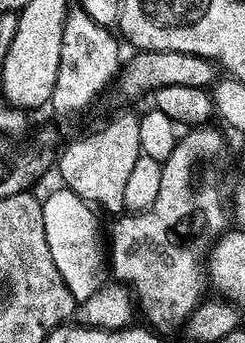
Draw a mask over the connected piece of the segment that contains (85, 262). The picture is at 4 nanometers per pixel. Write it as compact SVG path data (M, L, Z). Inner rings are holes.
M61 186L58 192L44 197L43 222L45 223L45 237L47 246L51 250L51 258L67 282L67 290L78 302L95 298L100 288L104 288L107 280L101 277L101 271L107 268L107 244L101 241L101 224L97 221L98 213L83 198Z

